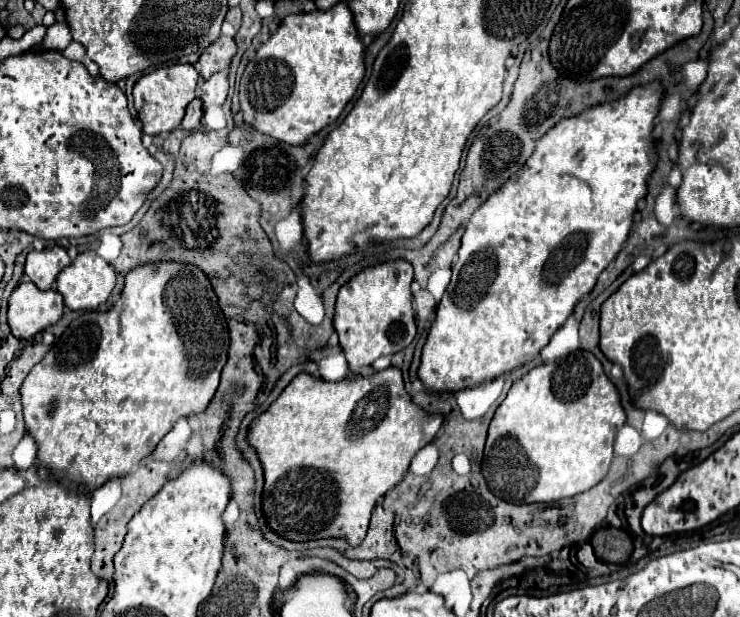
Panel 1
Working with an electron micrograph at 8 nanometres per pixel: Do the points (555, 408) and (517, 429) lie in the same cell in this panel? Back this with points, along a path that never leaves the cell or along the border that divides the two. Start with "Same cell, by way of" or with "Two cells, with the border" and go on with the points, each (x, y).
Same cell, by way of (537, 425)

